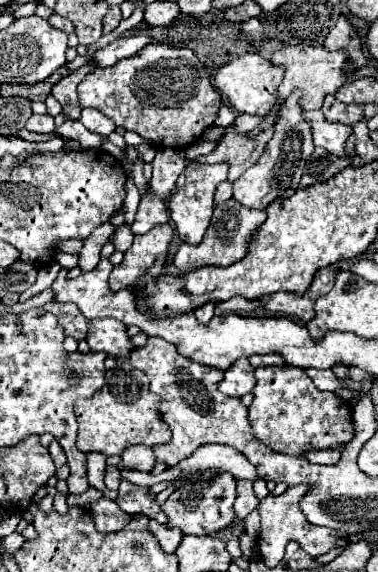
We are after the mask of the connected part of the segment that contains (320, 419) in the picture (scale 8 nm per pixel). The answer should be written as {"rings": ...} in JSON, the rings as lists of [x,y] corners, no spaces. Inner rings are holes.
{"rings":[[[268,366],[256,368],[256,388],[254,402],[250,410],[250,424],[254,434],[268,444],[276,452],[284,452],[290,456],[304,456],[306,450],[324,450],[324,448],[340,448],[352,438],[352,410],[348,402],[340,400],[334,392],[318,390],[312,380],[306,376],[306,370],[296,366]]]}

